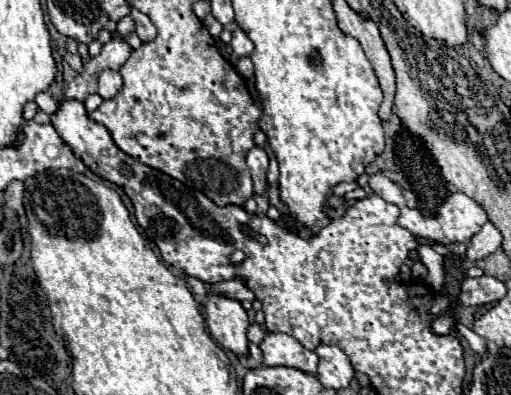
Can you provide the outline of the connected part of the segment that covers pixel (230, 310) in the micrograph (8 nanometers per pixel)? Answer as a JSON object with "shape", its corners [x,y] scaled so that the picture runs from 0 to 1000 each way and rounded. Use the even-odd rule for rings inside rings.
{"shape":[[[409,742],[401,762],[401,813],[413,853],[460,899],[483,899],[487,808],[464,757],[432,742]]]}

